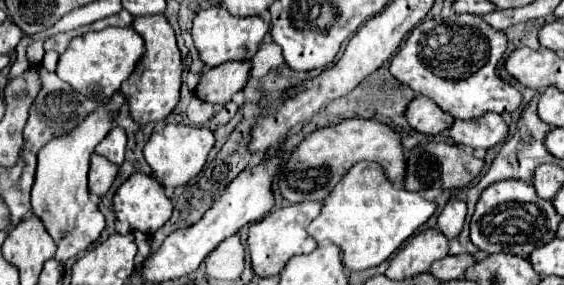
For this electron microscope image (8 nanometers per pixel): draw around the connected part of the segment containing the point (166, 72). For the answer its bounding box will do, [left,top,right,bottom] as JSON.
[120,16,182,124]

